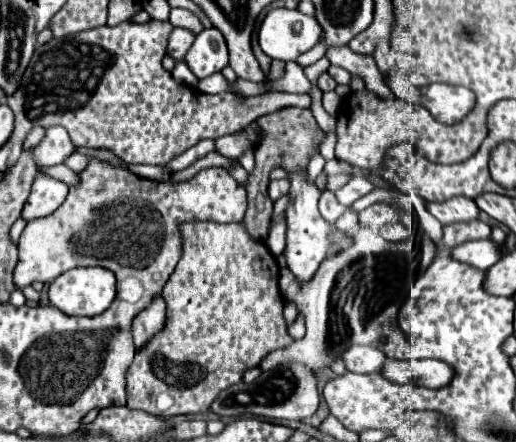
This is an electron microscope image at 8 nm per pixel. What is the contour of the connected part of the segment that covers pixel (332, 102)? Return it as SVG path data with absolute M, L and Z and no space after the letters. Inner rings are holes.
M335 91L324 92L322 96L322 106L330 115L337 115L343 99L340 98Z

